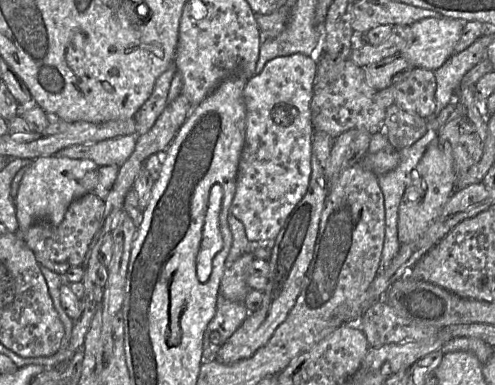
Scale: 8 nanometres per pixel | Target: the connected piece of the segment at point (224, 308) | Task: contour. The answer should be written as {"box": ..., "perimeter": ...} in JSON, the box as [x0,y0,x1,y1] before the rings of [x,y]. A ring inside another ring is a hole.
{"box":[208,294,248,344],"perimeter":[[[218,294],[216,313],[208,324],[208,330],[220,332],[223,344],[243,323],[248,315],[248,309],[243,302],[233,302]]]}

